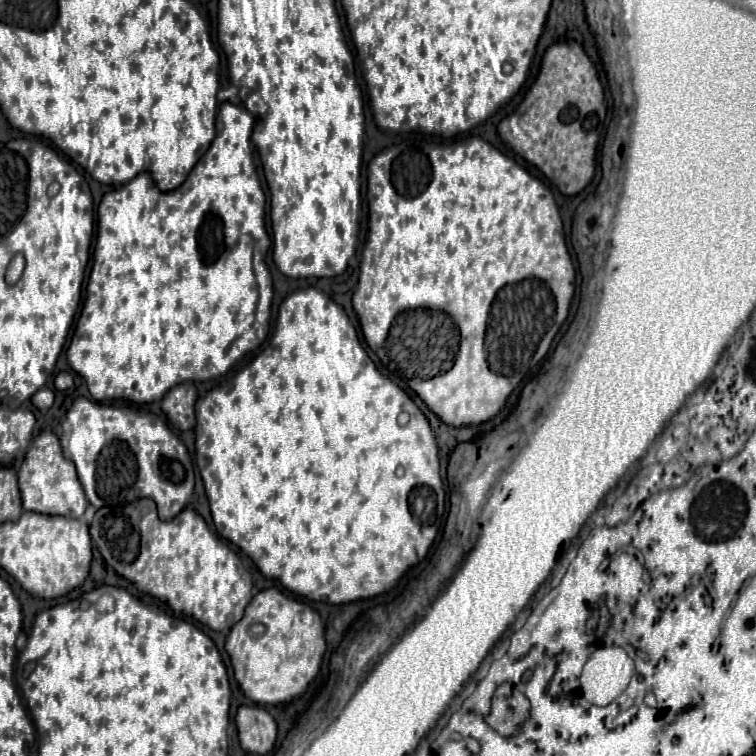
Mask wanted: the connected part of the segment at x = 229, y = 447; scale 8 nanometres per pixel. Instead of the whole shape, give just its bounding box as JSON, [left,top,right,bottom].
[195,287,446,605]

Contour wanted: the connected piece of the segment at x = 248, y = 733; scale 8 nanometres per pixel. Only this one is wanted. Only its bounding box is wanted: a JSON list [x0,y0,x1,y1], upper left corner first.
[236,705,276,755]

